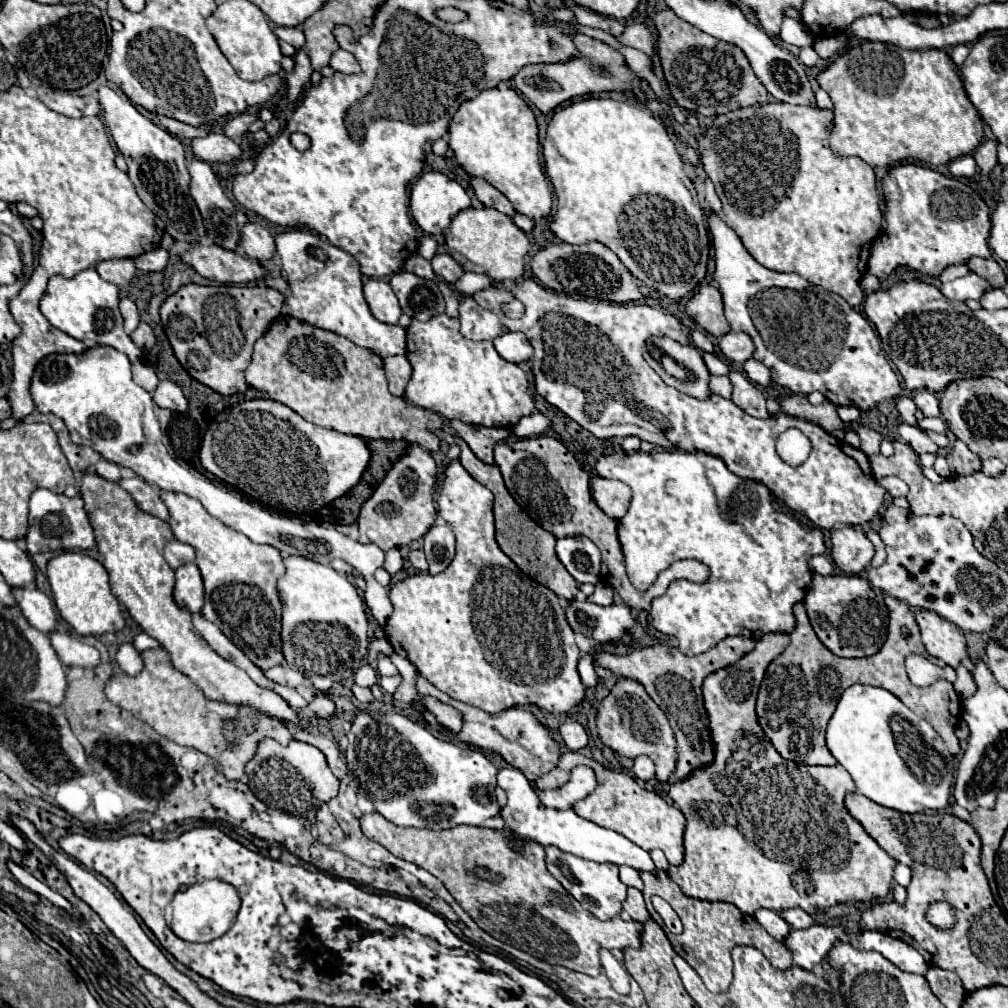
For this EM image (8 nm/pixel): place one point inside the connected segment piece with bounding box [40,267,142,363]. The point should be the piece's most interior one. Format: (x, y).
(86, 307)

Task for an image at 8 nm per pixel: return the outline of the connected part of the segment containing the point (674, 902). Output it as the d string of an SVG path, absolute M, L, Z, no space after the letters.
M642 871L640 873L642 881L644 881L644 901L646 901L646 907L650 911L650 915L662 925L662 919L660 915L654 911L652 907L652 901L650 897L652 895L660 895L664 897L672 909L680 915L682 919L682 925L684 925L684 933L682 935L674 935L670 933L668 929L664 929L664 933L668 935L674 951L684 957L694 969L696 973L702 977L704 985L712 991L712 993L724 993L728 991L734 975L732 975L732 957L730 957L730 951L732 947L736 945L750 945L750 947L756 947L758 951L764 953L764 957L770 961L770 965L774 969L780 969L780 971L786 971L790 967L794 967L794 959L792 959L792 953L782 945L782 943L776 943L776 939L772 939L768 935L768 931L764 931L764 927L760 927L760 923L752 917L752 915L744 915L738 911L738 907L732 907L730 903L712 903L712 901L702 901L702 899L694 899L694 897L688 897L682 893L682 889L668 877L666 871L660 871L660 875L652 875L652 873L646 873Z

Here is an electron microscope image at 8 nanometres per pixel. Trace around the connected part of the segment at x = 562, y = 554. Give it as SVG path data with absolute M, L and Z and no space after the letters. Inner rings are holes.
M584 535L562 537L556 543L556 555L578 583L600 581L600 549Z

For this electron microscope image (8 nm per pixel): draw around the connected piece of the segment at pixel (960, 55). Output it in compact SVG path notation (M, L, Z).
M956 45L956 47L952 49L950 57L952 57L952 61L954 61L956 67L962 67L964 61L966 61L966 57L968 57L968 53L970 53L970 49L968 49L966 45Z

